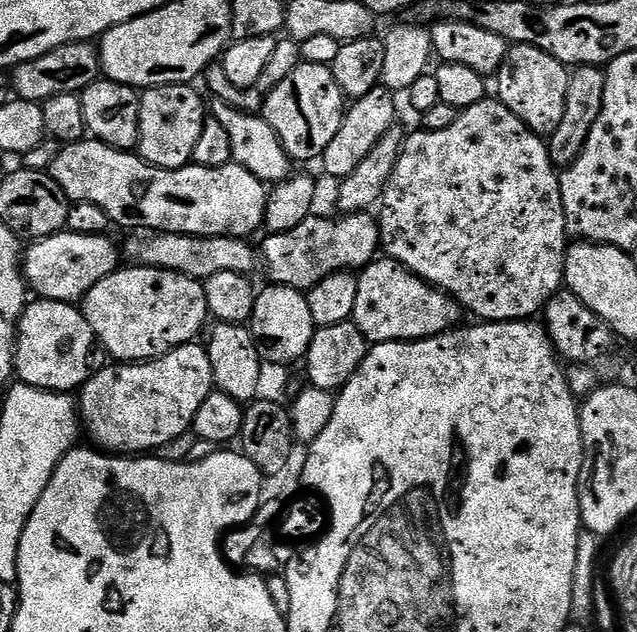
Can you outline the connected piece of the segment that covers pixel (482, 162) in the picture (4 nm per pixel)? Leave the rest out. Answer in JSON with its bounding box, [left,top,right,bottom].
[379,98,567,322]

